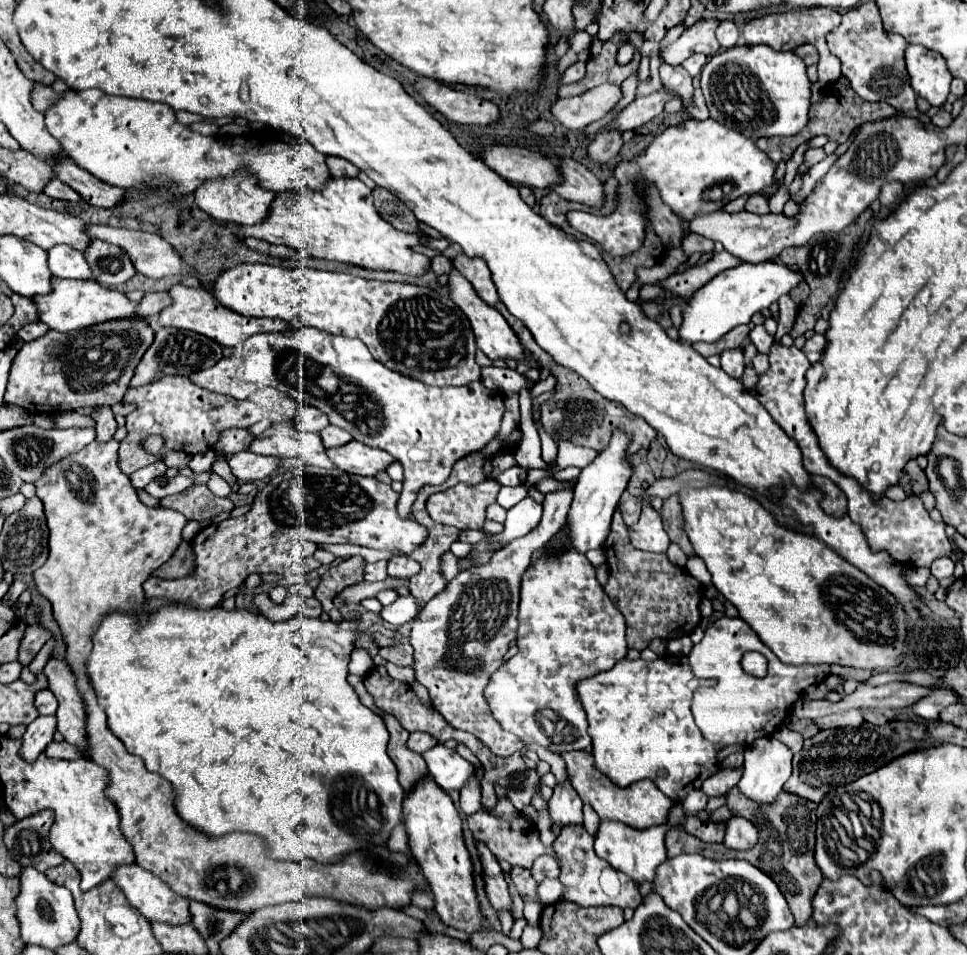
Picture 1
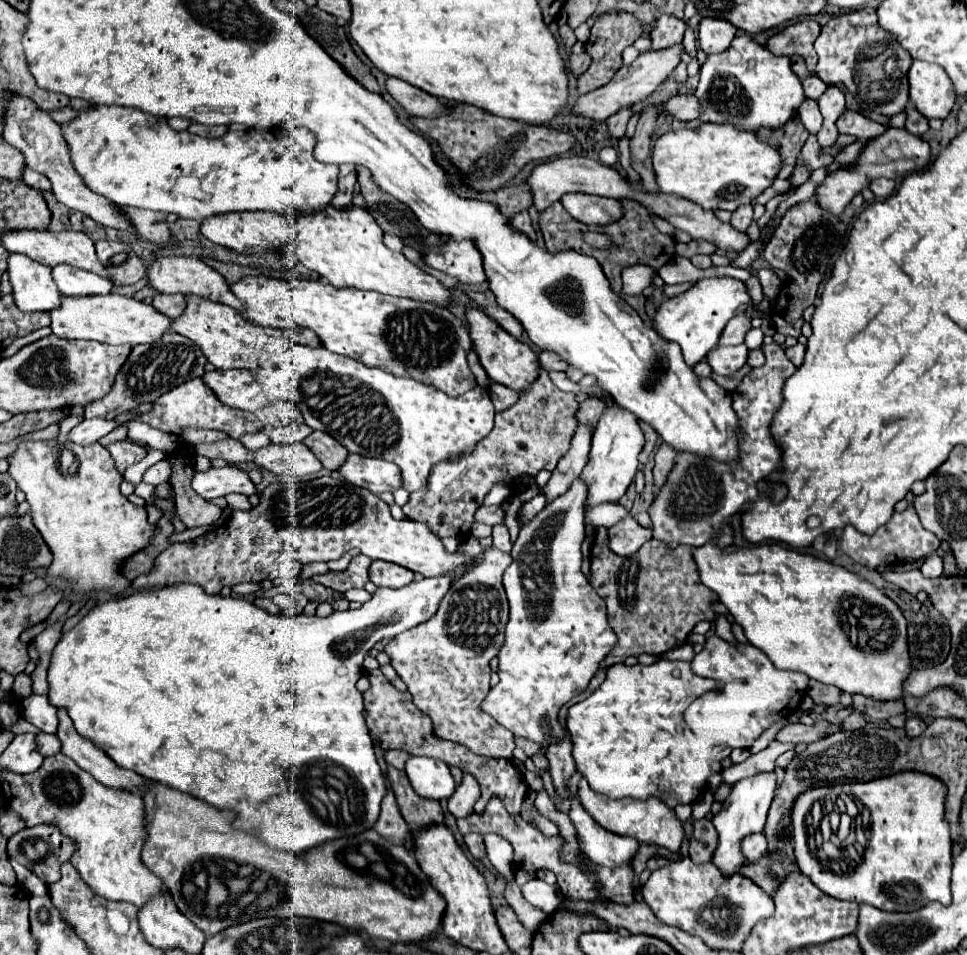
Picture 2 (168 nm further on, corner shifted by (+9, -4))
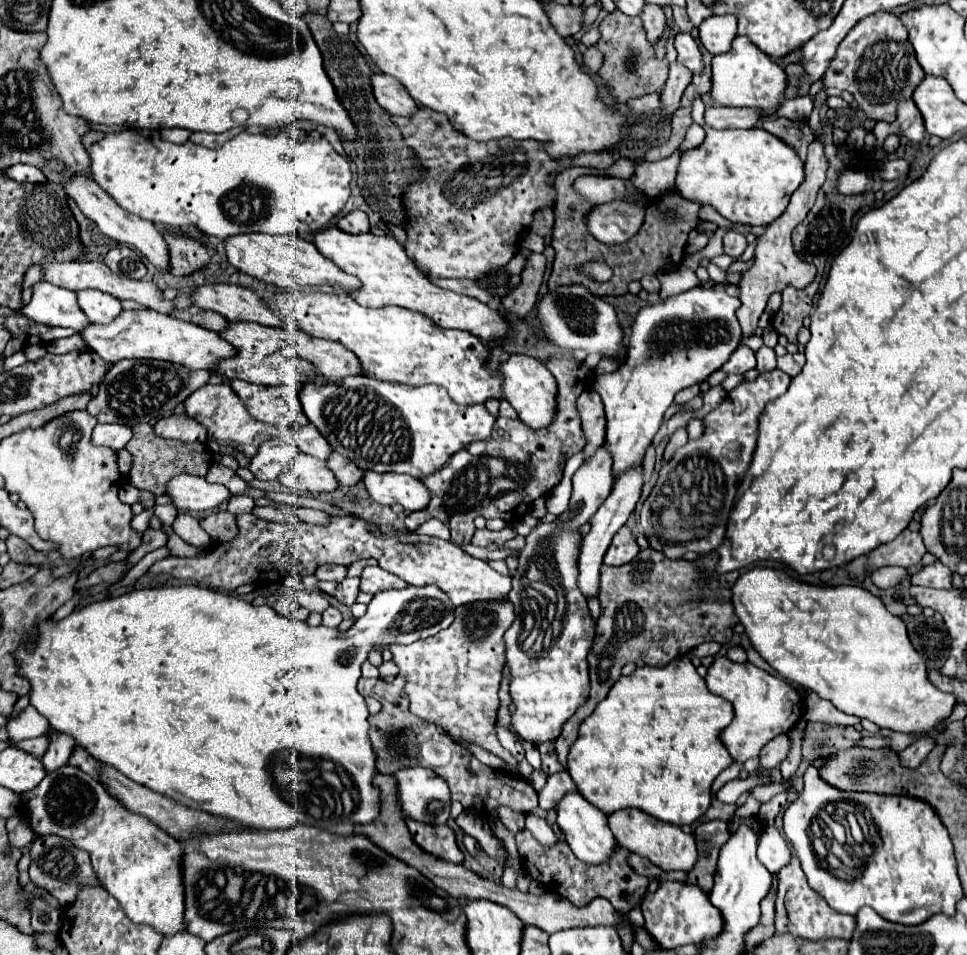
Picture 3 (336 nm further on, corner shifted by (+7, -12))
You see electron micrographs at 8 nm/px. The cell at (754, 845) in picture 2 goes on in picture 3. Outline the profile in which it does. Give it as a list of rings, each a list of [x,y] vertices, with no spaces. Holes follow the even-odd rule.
[[[763,827],[759,835],[759,849],[757,849],[757,859],[771,871],[777,873],[779,867],[791,859],[791,851],[787,847],[787,841],[779,835],[779,831],[771,827]]]

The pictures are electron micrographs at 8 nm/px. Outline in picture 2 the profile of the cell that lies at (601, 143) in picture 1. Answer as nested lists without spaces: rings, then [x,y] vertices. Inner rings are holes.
[[[625,107],[625,109],[619,109],[615,115],[611,115],[607,119],[607,125],[609,125],[609,133],[613,137],[623,137],[625,135],[625,129],[627,129],[627,123],[633,115],[633,109],[631,107]]]

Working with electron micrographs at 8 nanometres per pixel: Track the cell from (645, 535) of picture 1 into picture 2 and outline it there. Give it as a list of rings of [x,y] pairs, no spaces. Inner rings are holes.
[[[631,515],[621,519],[617,525],[607,529],[609,549],[617,555],[633,555],[643,543],[651,539],[651,529],[641,527]]]

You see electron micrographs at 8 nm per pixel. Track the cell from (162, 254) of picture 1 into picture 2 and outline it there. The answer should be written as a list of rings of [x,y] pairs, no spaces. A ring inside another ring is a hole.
[[[159,257],[151,263],[149,269],[149,283],[159,291],[159,293],[181,293],[181,295],[197,295],[203,299],[211,299],[223,305],[229,305],[233,309],[243,309],[241,301],[231,293],[231,287],[225,283],[225,277],[207,263],[203,263],[197,257]]]

